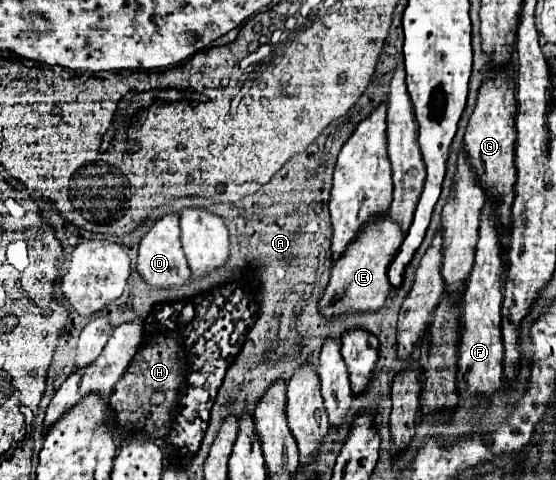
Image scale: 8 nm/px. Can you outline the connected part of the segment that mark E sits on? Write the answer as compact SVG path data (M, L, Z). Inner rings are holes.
M383 216L375 218L375 222L371 222L371 226L367 226L367 230L363 230L363 234L359 236L361 238L355 238L355 242L351 242L347 254L343 254L339 262L335 262L331 280L321 294L319 310L327 320L349 312L377 312L385 306L385 300L389 296L391 284L387 278L387 268L403 242L403 232L399 230L399 226L395 226L395 222L389 222L389 216Z

